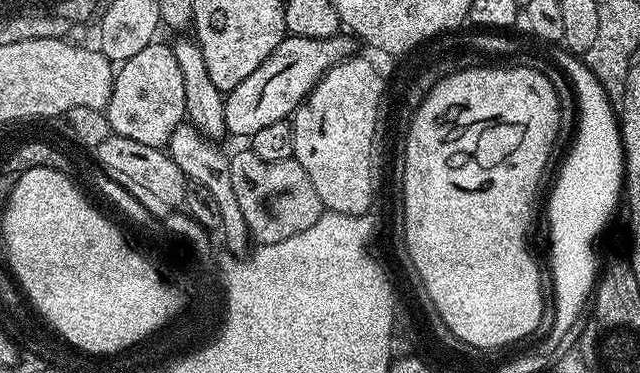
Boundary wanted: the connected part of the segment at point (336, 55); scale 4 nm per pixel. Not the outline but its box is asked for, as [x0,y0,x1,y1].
[224,33,355,137]

